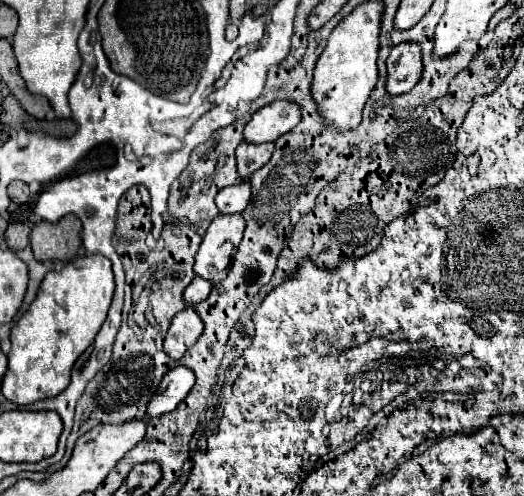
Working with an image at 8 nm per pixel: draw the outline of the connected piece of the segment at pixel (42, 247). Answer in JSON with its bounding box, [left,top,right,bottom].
[31,215,81,261]

